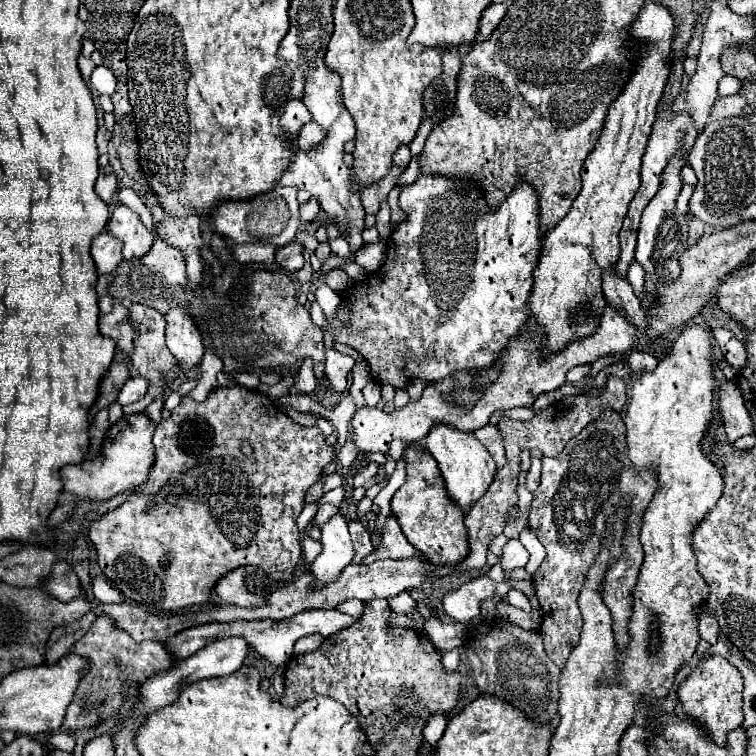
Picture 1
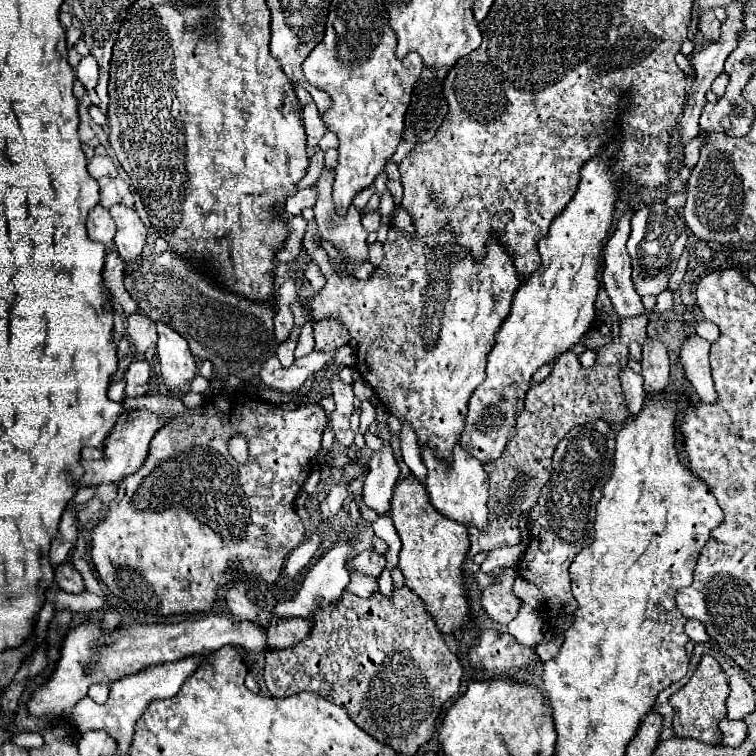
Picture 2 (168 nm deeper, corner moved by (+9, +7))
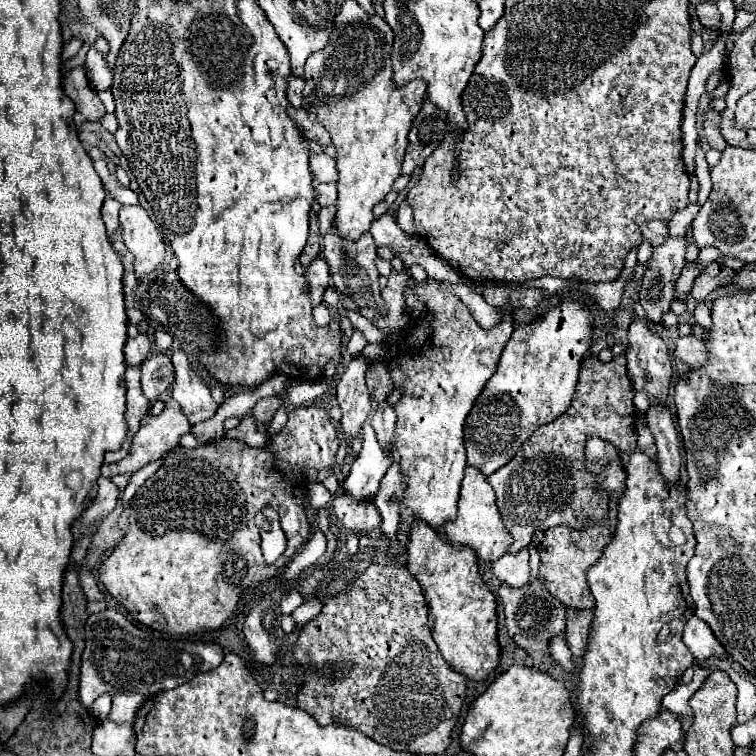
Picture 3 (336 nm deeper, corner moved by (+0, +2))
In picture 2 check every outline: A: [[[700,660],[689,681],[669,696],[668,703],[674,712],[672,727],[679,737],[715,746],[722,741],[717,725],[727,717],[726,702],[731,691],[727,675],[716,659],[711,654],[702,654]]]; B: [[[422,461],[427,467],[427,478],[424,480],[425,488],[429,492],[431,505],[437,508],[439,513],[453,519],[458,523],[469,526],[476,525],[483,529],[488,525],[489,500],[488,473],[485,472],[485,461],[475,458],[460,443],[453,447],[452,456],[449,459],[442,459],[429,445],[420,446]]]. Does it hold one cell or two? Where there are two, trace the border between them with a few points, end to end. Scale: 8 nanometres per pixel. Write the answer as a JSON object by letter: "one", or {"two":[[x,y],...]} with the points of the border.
{"A":"one","B":"one"}

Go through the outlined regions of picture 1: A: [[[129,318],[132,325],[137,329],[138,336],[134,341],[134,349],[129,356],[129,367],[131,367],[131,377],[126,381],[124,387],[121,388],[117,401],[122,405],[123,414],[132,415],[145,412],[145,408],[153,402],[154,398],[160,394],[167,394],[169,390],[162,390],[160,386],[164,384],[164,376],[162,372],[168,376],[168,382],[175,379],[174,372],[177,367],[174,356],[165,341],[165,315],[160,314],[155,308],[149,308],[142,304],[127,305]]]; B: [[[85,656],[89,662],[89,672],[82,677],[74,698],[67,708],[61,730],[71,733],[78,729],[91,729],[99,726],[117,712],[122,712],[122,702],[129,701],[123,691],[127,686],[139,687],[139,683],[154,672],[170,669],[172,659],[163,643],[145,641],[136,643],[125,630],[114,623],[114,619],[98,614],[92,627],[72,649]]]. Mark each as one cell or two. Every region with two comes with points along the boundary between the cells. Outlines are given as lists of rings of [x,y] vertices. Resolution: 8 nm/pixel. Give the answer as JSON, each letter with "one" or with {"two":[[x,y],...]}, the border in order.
{"A":{"two":[[132,374],[141,375],[148,383],[147,389],[141,398],[123,407]]},"B":"one"}

